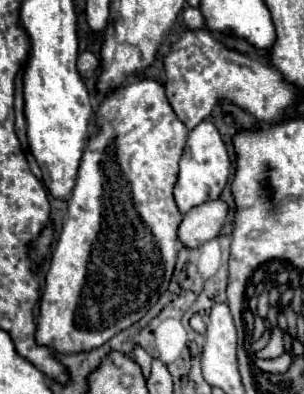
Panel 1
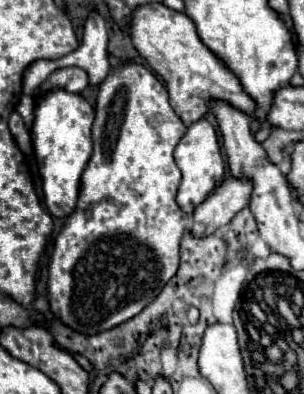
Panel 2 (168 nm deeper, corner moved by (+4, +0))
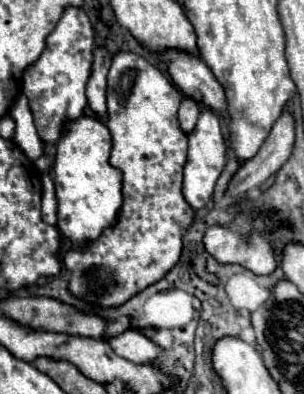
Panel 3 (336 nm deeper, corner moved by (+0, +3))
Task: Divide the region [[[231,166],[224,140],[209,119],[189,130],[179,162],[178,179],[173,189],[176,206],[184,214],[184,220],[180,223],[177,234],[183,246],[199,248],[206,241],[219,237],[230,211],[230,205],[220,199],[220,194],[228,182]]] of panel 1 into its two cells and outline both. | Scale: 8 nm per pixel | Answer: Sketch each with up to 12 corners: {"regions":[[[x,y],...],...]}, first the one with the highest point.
{"regions":[[[209,119],[189,130],[178,210],[220,198],[231,159]],[[206,201],[184,214],[181,244],[199,248],[219,237],[230,205]]]}

